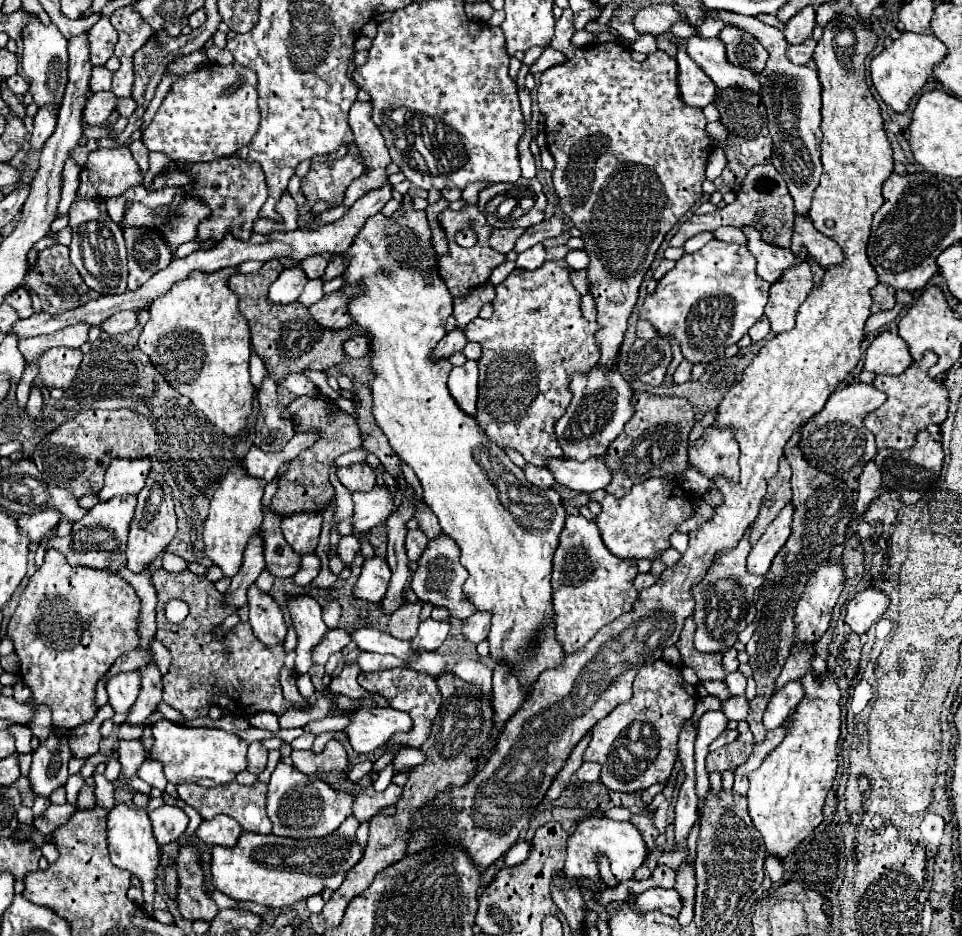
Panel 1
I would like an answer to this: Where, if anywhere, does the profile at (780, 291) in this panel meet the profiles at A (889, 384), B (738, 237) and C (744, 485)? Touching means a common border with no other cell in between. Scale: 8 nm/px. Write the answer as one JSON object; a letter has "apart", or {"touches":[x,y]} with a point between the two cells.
{"A":"apart","B":"apart","C":{"touches":[797,313]}}

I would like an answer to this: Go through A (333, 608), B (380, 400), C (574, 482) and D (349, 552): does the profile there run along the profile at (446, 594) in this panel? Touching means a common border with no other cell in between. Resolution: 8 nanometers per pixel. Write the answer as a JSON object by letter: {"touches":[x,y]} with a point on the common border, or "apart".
{"A":"apart","B":{"touches":[464,568]},"C":"apart","D":"apart"}

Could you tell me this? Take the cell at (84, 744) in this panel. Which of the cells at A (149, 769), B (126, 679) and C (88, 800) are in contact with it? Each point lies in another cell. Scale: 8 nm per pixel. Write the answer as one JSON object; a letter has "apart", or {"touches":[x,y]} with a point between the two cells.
{"A":"apart","B":{"touches":[111,707]},"C":"apart"}

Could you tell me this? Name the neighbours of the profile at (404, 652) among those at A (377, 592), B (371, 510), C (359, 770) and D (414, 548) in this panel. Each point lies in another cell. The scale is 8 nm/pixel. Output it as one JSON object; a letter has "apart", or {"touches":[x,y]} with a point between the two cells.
{"A":"apart","B":"apart","C":"apart","D":"apart"}

